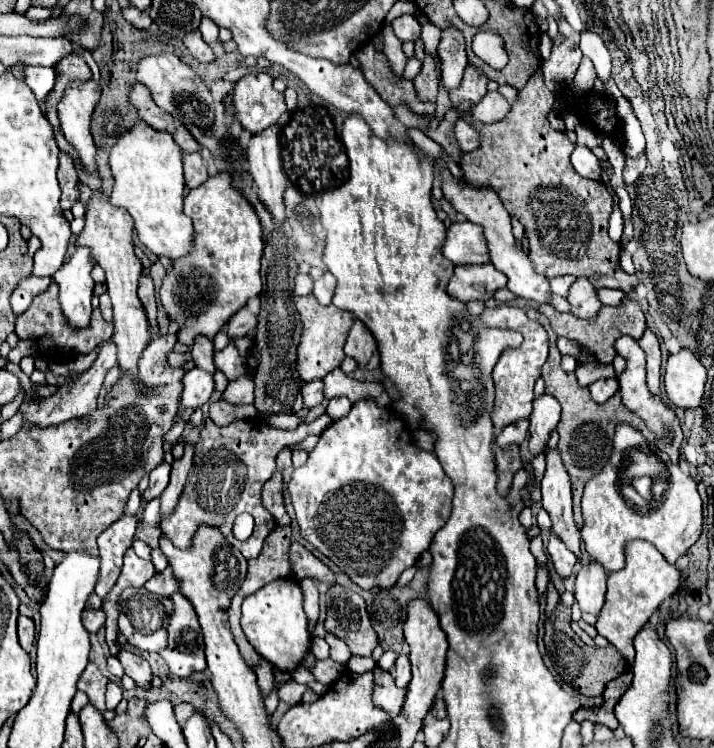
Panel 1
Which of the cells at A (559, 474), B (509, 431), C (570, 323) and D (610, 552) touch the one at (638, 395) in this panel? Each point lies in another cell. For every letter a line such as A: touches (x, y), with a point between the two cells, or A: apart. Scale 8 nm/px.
A: apart
B: apart
C: touches (620, 337)
D: touches (668, 455)

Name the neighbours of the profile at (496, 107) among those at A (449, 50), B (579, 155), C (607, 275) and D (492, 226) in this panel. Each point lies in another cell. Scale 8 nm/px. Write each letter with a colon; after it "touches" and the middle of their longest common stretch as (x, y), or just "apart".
A: apart
B: apart
C: touches (492, 122)
D: apart

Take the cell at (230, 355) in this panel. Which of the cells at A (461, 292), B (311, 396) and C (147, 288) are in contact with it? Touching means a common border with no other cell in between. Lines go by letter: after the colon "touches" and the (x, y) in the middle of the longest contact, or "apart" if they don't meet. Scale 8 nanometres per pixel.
A: apart
B: apart
C: apart

